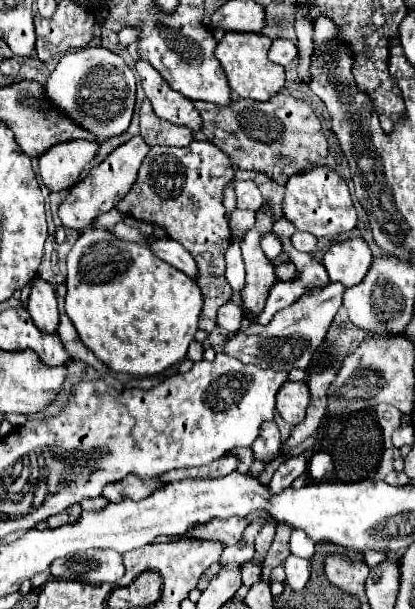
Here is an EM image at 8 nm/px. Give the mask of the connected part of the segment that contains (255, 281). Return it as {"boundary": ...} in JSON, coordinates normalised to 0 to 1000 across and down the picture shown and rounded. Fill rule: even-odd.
{"boundary":[[[622,345],[617,371],[598,378],[593,391],[578,397],[583,424],[593,437],[593,466],[578,476],[578,486],[583,486],[588,509],[607,519],[622,519],[636,509],[646,479],[665,463],[660,437],[627,407],[627,381],[646,381],[646,378],[655,378],[655,355],[641,345]]]}

